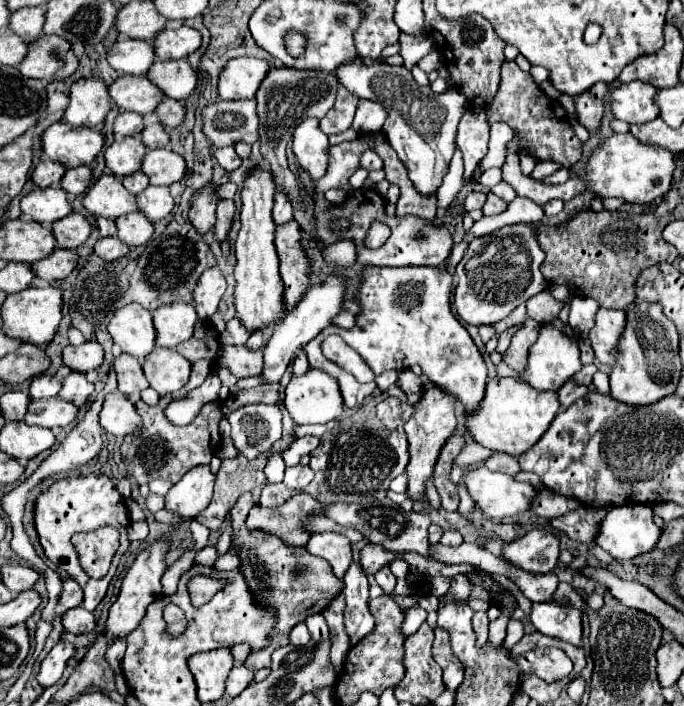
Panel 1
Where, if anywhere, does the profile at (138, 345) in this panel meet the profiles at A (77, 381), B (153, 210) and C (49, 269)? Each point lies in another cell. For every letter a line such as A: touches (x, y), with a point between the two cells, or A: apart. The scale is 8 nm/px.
A: apart
B: apart
C: apart

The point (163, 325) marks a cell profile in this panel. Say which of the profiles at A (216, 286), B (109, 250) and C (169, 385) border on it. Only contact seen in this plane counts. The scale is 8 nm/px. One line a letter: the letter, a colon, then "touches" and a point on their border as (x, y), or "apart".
A: touches (195, 310)
B: apart
C: touches (165, 347)

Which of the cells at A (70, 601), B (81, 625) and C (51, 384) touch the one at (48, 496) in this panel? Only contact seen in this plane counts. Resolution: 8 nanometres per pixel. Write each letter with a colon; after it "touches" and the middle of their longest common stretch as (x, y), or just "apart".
A: touches (79, 585)
B: touches (86, 609)
C: apart

